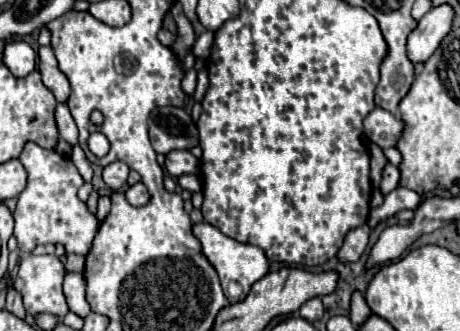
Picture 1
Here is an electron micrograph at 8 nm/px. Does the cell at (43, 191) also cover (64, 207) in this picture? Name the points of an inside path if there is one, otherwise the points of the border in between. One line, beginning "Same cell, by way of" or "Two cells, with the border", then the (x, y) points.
Same cell, by way of (58, 205)

